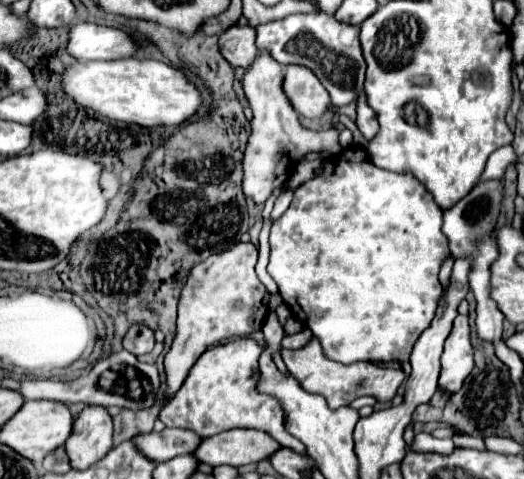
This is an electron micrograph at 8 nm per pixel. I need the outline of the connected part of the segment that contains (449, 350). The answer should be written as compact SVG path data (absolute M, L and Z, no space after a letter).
M458 315L454 319L454 327L444 345L442 355L442 371L440 371L440 387L446 387L450 393L462 389L466 375L474 369L474 347L470 341L470 325L468 317Z

